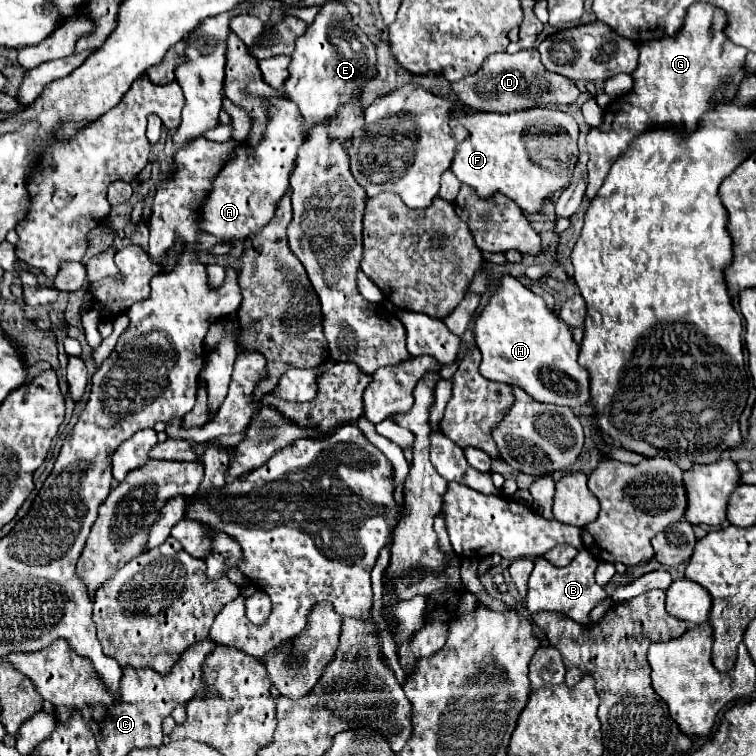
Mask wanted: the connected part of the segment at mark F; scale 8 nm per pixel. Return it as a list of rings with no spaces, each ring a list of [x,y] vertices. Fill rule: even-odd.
[[[545,107],[511,112],[511,114],[469,112],[465,116],[455,116],[451,120],[451,126],[459,126],[459,124],[469,130],[469,136],[455,148],[451,170],[459,178],[459,182],[475,188],[481,198],[501,192],[507,198],[515,200],[521,210],[537,212],[543,200],[547,200],[551,194],[555,194],[557,190],[563,190],[569,184],[579,156],[579,150],[577,150],[579,126],[568,113]]]

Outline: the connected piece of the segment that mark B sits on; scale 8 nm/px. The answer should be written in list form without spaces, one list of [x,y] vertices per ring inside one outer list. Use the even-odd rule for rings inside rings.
[[[579,550],[579,554],[563,568],[553,566],[545,558],[535,558],[533,564],[535,564],[535,568],[529,576],[529,588],[527,588],[527,598],[525,598],[527,610],[531,614],[535,614],[535,612],[563,612],[565,616],[573,618],[575,622],[587,624],[589,612],[607,598],[605,588],[601,588],[595,582],[597,560],[587,550]]]

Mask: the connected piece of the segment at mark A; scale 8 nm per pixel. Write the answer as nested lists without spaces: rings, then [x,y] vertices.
[[[271,98],[269,124],[259,146],[255,150],[239,146],[233,158],[217,174],[215,186],[201,210],[203,232],[209,232],[219,240],[239,240],[247,238],[251,232],[259,232],[271,220],[275,204],[289,188],[289,176],[295,168],[295,152],[303,140],[305,136],[297,106],[287,98]]]

